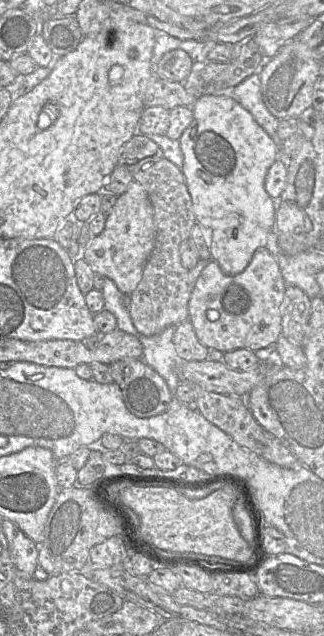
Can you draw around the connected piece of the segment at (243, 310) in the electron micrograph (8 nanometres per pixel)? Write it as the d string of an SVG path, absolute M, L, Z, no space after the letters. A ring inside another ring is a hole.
M273 247L258 249L246 269L240 274L225 274L216 261L210 260L197 279L188 302L188 320L193 325L199 342L208 349L223 353L236 349L249 349L253 352L274 345L281 334L281 304L287 284L282 276L276 251ZM208 311L219 311L220 318L215 321L208 319Z

